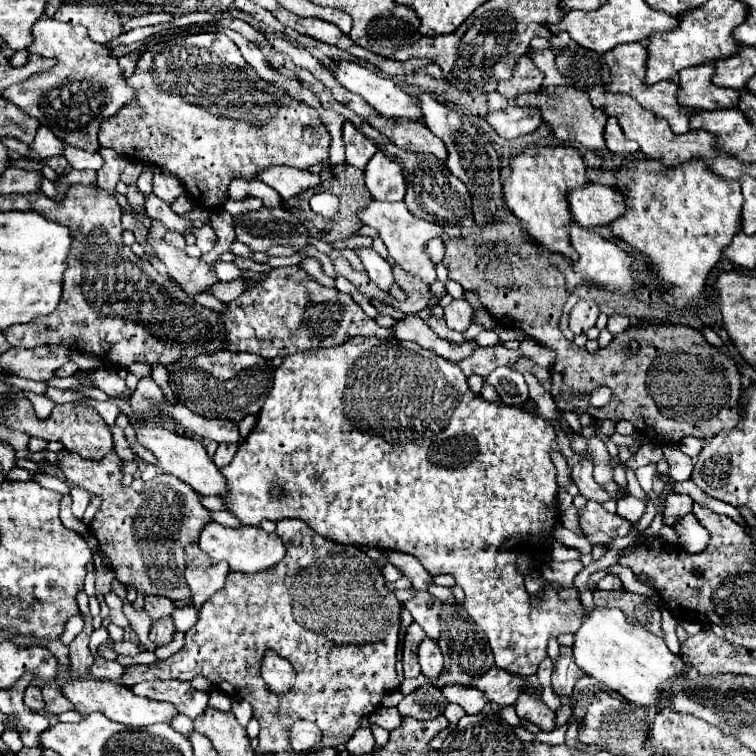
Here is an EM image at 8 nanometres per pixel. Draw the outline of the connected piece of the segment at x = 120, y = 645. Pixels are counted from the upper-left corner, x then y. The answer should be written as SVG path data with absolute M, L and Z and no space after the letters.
M122 640L122 642L114 642L114 650L116 654L124 654L124 656L136 656L140 652L140 646L136 642L130 640Z

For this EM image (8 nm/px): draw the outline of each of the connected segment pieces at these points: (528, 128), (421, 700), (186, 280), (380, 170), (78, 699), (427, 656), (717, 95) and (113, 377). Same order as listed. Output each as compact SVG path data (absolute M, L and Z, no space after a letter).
M508 104L504 110L494 110L486 114L486 122L494 128L494 132L506 140L514 140L518 136L534 132L542 120L540 112L534 108L522 108L516 104Z
M422 684L412 694L402 698L402 702L398 704L398 712L400 716L412 716L416 720L430 720L430 718L440 716L446 704L448 700L436 686Z
M164 240L150 244L156 248L160 260L168 266L168 274L184 288L184 292L188 292L188 296L208 292L218 282L214 266L206 264L202 258L190 258L184 250L176 250L164 244Z
M380 150L372 156L364 174L366 186L372 192L374 200L388 200L388 202L404 200L406 182L402 176L402 168L398 162L386 158Z
M74 678L72 682L62 686L62 694L72 700L76 704L76 710L82 716L88 716L92 712L102 712L106 718L132 726L132 728L146 728L158 722L166 722L170 724L170 720L176 716L176 706L168 704L168 702L156 702L150 698L142 698L136 696L130 688L118 684L118 682L110 682L110 680L96 680L96 678Z
M424 640L418 648L418 660L420 660L420 668L422 668L422 674L430 680L436 680L442 670L444 670L444 660L442 660L442 652L438 648L436 642L432 640Z
M702 64L678 72L678 104L690 110L734 108L738 92L712 84L714 66Z
M98 368L98 370L94 370L94 372L88 374L88 380L92 380L94 386L100 388L100 390L104 390L110 398L116 398L122 392L130 396L130 392L126 388L126 382L116 374L114 368Z

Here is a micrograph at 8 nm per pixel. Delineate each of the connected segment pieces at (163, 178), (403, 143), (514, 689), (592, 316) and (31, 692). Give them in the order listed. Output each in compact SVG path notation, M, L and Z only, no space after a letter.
M156 170L156 174L154 174L154 194L160 200L164 200L166 204L172 204L178 196L184 194L184 186L180 184L180 180L172 180L170 172Z
M378 112L368 120L370 126L374 126L380 134L384 134L388 140L392 140L398 148L408 152L426 152L440 160L446 160L448 152L440 138L436 138L422 122L412 120L386 120Z
M490 668L488 674L476 678L476 688L488 696L488 702L514 704L518 694L528 688L528 682L522 676L512 676L500 668Z
M578 300L578 304L572 308L570 312L570 330L574 334L582 334L588 328L592 328L596 324L596 318L600 314L600 308L596 302L588 302L588 300Z
M28 686L28 688L26 688L24 704L26 704L30 710L34 710L34 712L40 712L40 710L46 706L44 700L42 700L42 692L40 692L38 686Z

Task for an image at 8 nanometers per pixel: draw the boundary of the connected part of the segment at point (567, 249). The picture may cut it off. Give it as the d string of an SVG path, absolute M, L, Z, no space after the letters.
M570 146L528 148L524 154L510 160L510 168L512 176L504 184L504 200L510 212L528 224L528 234L546 250L578 260L578 254L568 238L568 226L572 224L568 194L574 188L588 184L586 164L578 150Z

